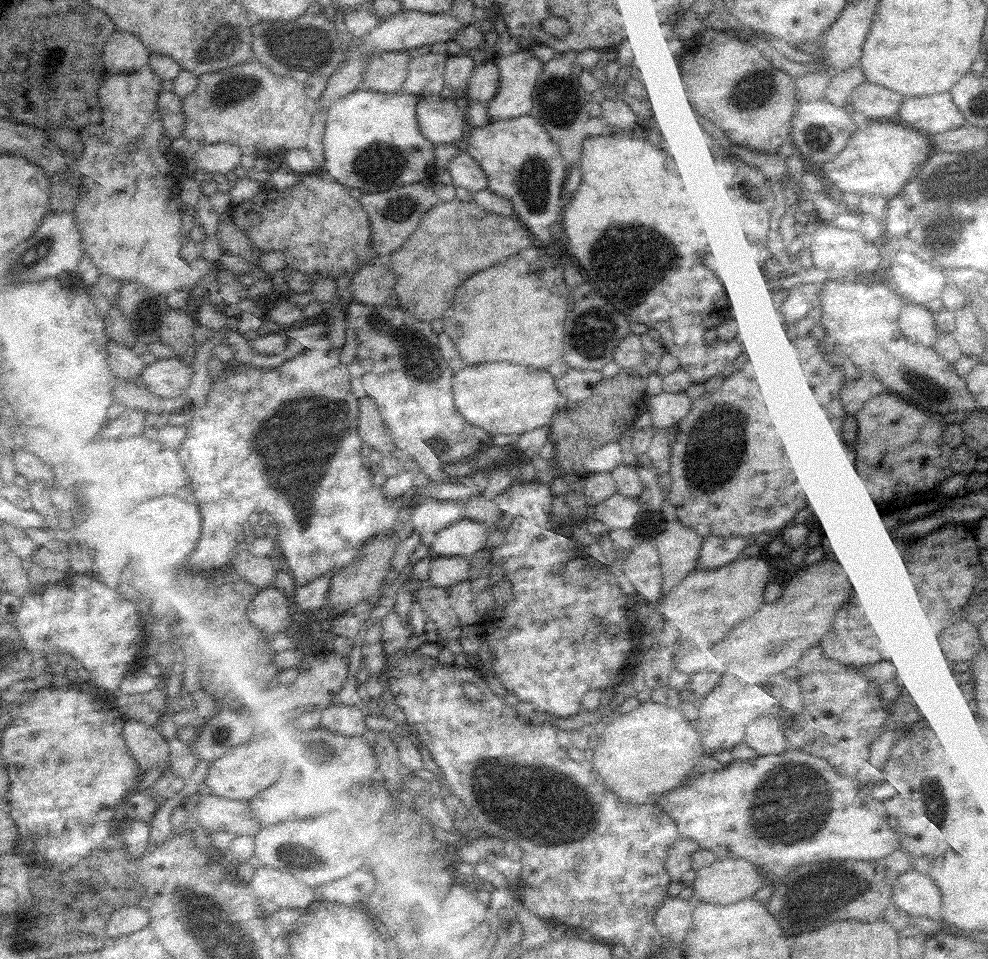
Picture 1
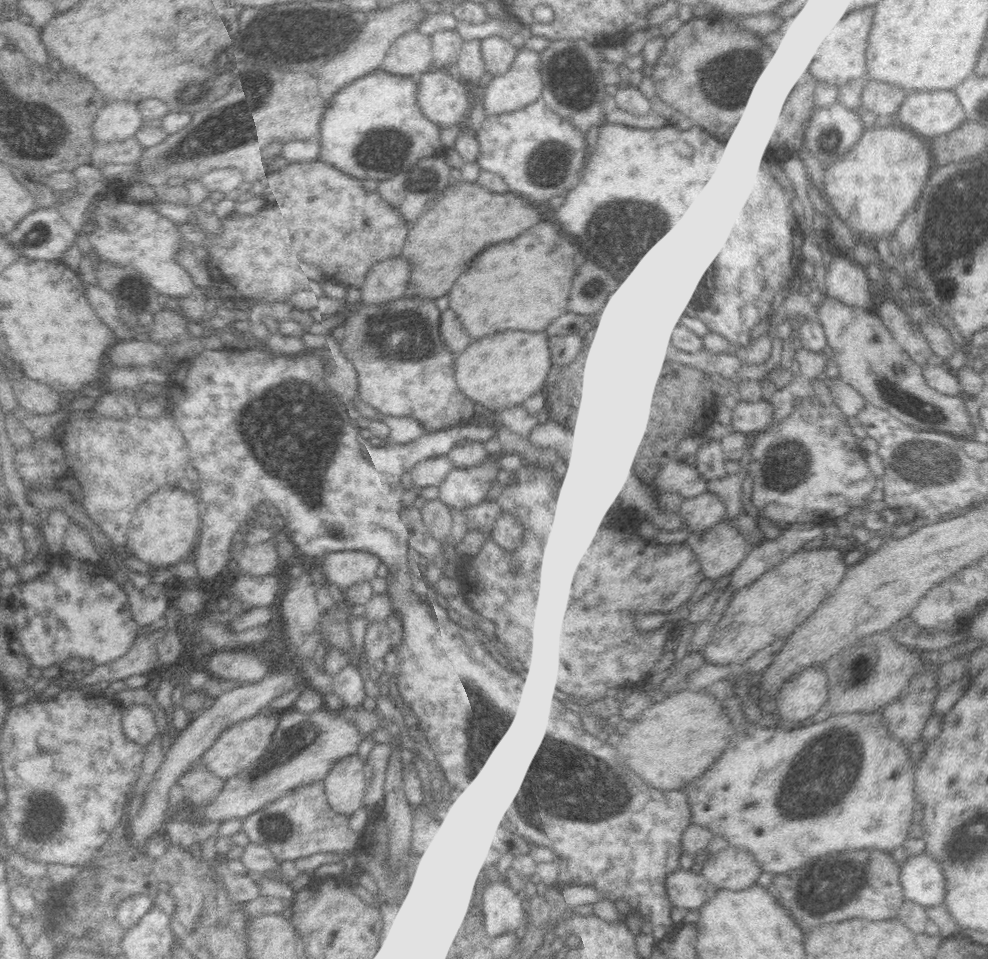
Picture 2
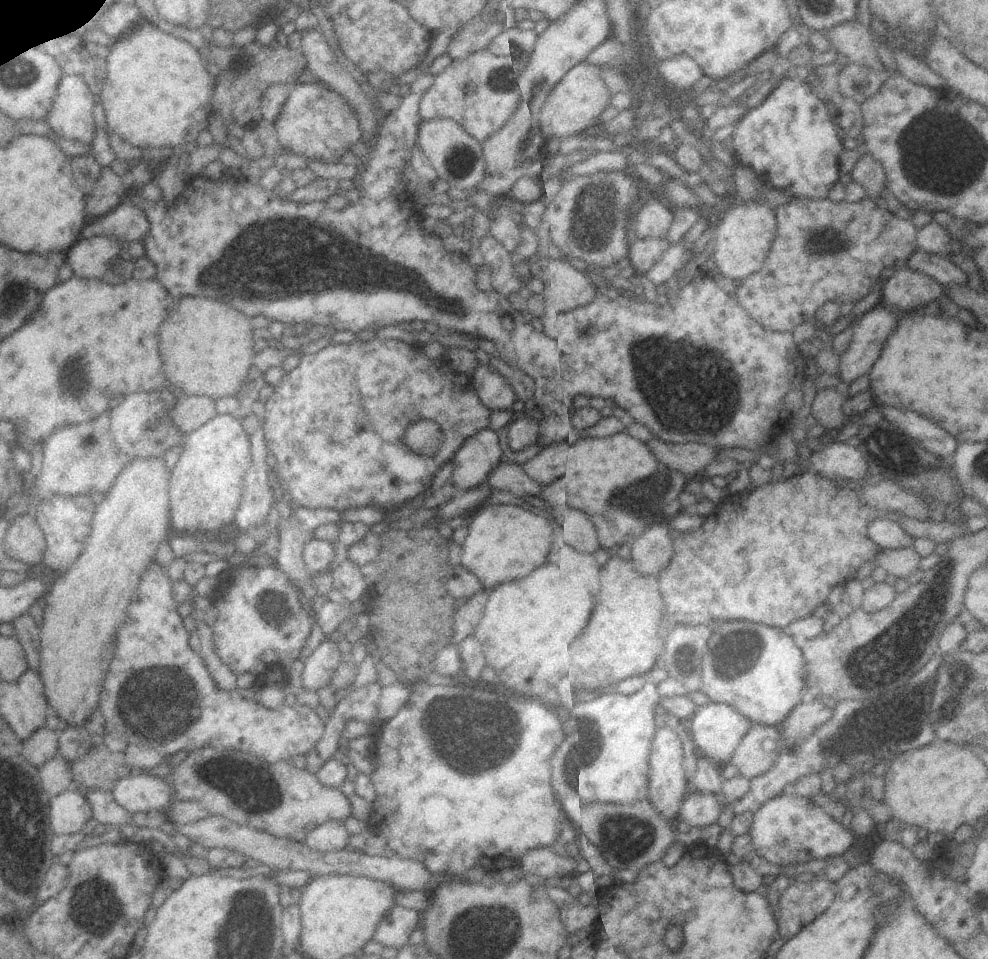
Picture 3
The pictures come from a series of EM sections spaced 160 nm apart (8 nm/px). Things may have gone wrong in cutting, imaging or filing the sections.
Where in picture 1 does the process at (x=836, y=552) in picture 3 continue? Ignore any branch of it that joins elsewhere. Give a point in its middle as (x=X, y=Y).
(x=326, y=231)

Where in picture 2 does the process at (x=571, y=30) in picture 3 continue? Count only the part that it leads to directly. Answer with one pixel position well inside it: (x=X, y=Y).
(x=302, y=749)

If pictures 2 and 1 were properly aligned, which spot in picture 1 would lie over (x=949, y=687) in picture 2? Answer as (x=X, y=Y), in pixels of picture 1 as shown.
(x=866, y=726)

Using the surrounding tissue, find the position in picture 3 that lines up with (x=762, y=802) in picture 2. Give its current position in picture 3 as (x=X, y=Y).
(x=105, y=339)

